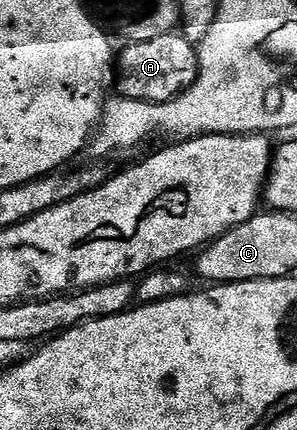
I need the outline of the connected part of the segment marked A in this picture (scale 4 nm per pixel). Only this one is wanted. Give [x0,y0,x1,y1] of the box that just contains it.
[118,32,200,103]

